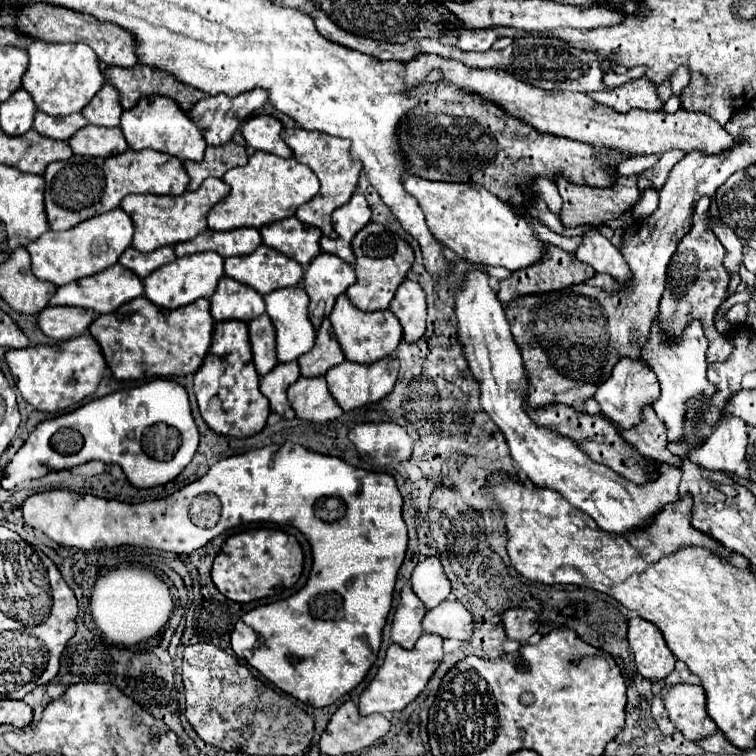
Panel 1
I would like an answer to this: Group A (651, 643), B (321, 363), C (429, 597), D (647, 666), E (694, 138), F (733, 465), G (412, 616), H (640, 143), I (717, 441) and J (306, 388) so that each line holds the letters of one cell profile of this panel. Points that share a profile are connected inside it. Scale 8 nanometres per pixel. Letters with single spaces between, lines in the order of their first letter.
A D
B
C
E H
F I
G
J

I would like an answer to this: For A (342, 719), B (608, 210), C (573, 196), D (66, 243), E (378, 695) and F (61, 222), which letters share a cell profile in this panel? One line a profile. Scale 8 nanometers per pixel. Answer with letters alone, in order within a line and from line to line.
A
B C
D
E
F

